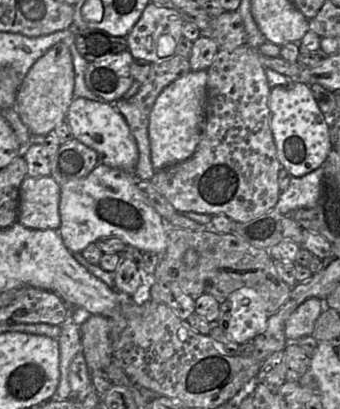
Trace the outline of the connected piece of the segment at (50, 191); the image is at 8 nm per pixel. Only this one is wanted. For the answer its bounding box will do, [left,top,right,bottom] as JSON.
[17,176,60,230]

